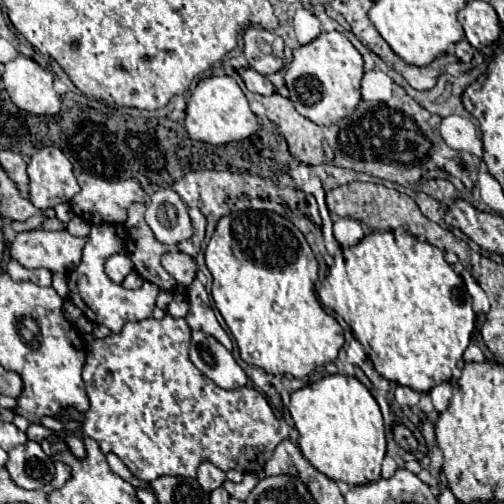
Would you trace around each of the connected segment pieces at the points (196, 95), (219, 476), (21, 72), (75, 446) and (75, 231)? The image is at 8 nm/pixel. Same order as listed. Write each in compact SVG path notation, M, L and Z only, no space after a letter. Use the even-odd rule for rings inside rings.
M208 76L198 82L194 92L188 98L186 106L186 132L192 140L208 142L208 144L228 144L238 142L254 134L258 128L256 114L250 110L244 92L238 82L230 76Z
M204 460L200 466L198 466L198 482L206 493L211 493L214 488L220 488L222 482L226 480L226 474L224 470L216 468L212 462Z
M22 54L2 67L4 89L18 108L32 114L58 114L60 96L52 86L54 76L46 68Z
M64 434L62 436L62 440L68 444L68 448L70 448L70 452L76 456L76 458L80 458L80 460L84 460L84 456L86 456L86 448L84 448L84 444L82 444L82 440L78 440L76 436L68 436L68 434Z
M74 216L74 218L68 222L66 230L68 230L72 236L88 236L88 230L90 230L90 226L88 226L88 222L86 222L84 218L78 218L78 216Z

